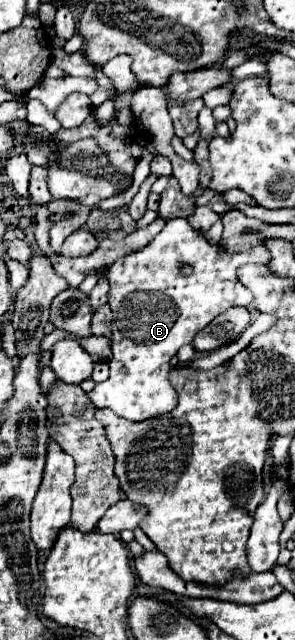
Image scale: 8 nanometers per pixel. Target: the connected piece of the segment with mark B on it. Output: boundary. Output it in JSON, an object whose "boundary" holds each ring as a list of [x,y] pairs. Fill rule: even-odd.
{"boundary":[[[169,219],[163,231],[149,245],[109,265],[109,275],[107,275],[111,285],[109,305],[113,311],[113,337],[111,337],[113,359],[109,361],[111,375],[103,383],[95,385],[95,389],[89,393],[89,399],[97,407],[109,407],[117,415],[129,421],[143,421],[143,419],[169,413],[177,405],[177,393],[167,379],[171,369],[169,359],[183,345],[191,343],[193,337],[213,321],[213,317],[227,311],[229,307],[237,307],[237,305],[247,307],[253,295],[245,295],[245,287],[237,279],[237,269],[243,263],[267,263],[267,261],[269,261],[269,253],[265,245],[258,245],[241,253],[229,254],[221,245],[211,245],[199,231],[195,231],[189,225],[187,219]],[[183,263],[189,263],[193,267],[193,273],[189,277],[179,275],[179,265]]]}

